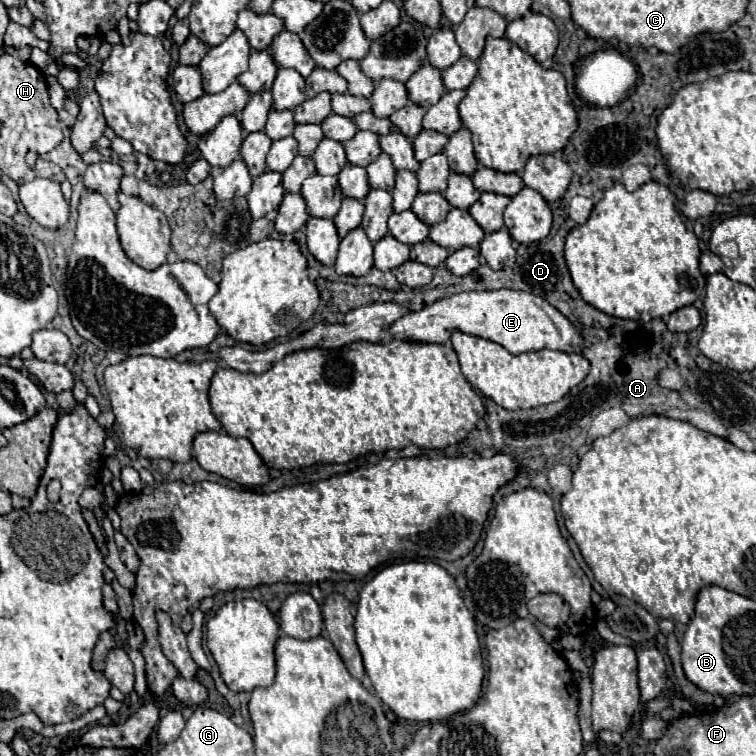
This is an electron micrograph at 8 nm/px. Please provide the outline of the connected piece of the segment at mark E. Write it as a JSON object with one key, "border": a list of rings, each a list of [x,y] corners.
{"border":[[[508,288],[488,292],[460,292],[428,304],[420,312],[410,312],[390,326],[390,334],[394,338],[438,344],[444,344],[452,330],[492,340],[512,354],[540,352],[544,348],[570,354],[582,352],[586,348],[586,340],[580,336],[580,330],[562,312],[552,308],[548,300],[530,292],[516,292]]]}

